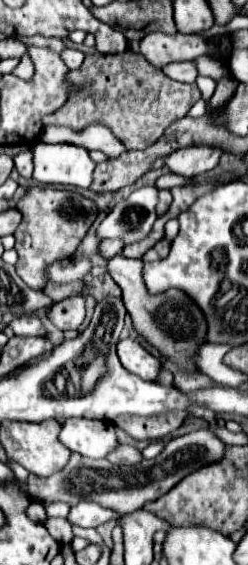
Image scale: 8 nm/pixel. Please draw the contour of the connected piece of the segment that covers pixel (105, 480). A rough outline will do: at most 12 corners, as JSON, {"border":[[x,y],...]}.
{"border":[[213,428],[171,438],[157,458],[115,466],[71,454],[25,492],[121,514],[225,458]]}

